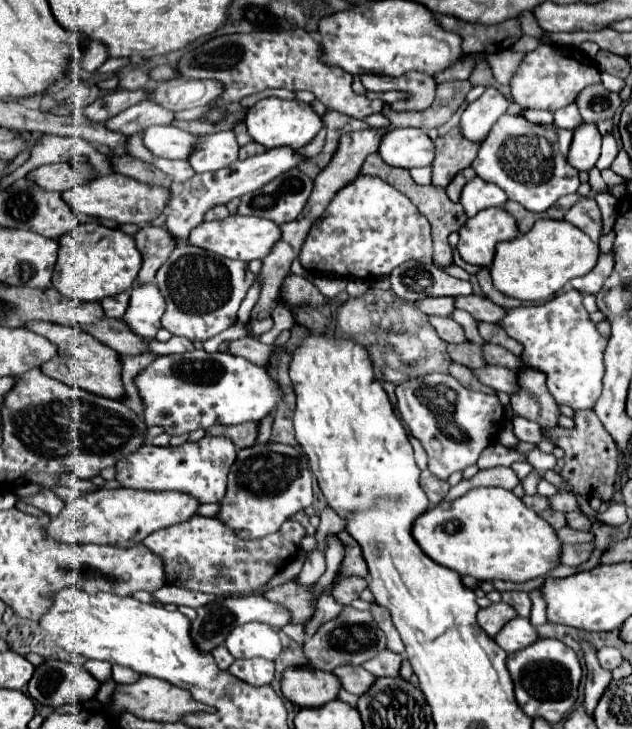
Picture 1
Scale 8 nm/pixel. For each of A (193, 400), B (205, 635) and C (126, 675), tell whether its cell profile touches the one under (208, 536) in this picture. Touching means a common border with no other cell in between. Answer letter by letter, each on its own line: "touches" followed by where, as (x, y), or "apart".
A: apart
B: touches (240, 595)
C: apart

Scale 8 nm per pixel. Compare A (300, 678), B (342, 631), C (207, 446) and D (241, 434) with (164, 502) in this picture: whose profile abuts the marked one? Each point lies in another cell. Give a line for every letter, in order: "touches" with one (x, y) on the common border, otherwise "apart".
A: apart
B: apart
C: touches (163, 491)
D: apart

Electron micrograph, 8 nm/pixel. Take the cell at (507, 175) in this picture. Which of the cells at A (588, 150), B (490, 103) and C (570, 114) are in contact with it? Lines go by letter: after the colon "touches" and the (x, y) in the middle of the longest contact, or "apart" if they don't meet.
A: touches (567, 153)
B: touches (493, 125)
C: touches (561, 127)

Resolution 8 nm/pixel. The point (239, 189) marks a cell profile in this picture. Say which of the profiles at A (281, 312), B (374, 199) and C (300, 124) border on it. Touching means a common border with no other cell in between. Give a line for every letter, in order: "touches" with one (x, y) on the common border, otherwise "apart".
A: apart
B: apart
C: touches (282, 146)

